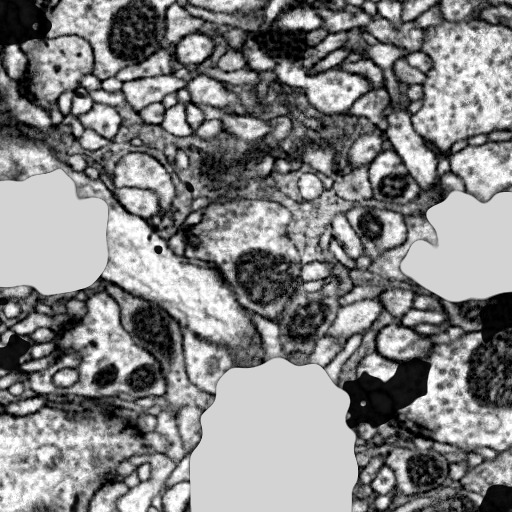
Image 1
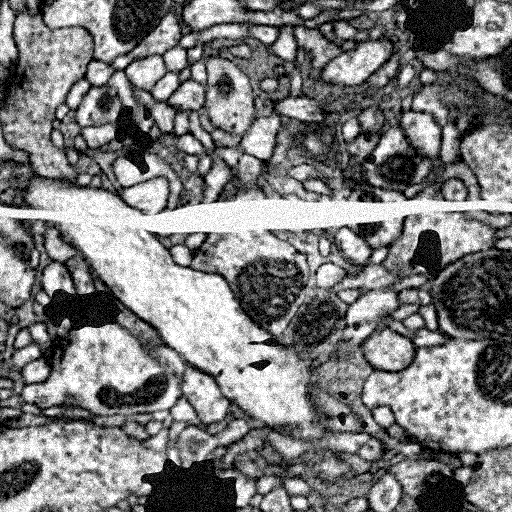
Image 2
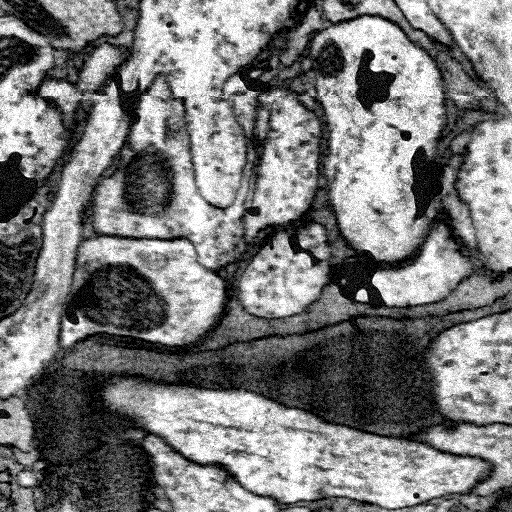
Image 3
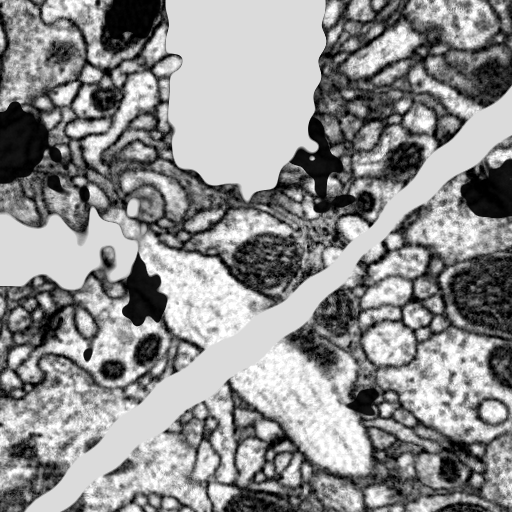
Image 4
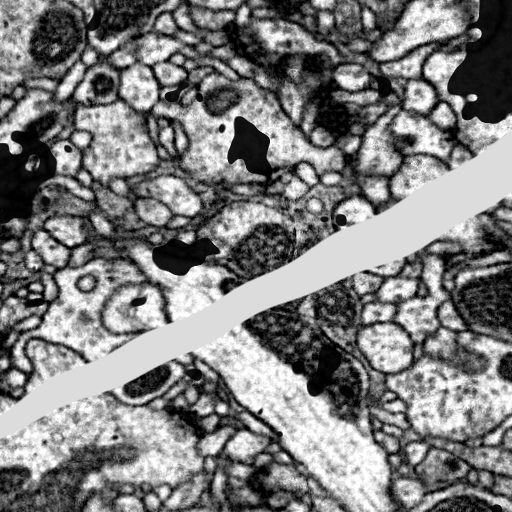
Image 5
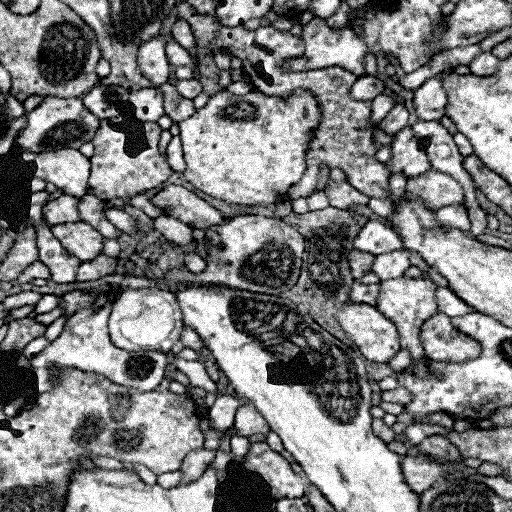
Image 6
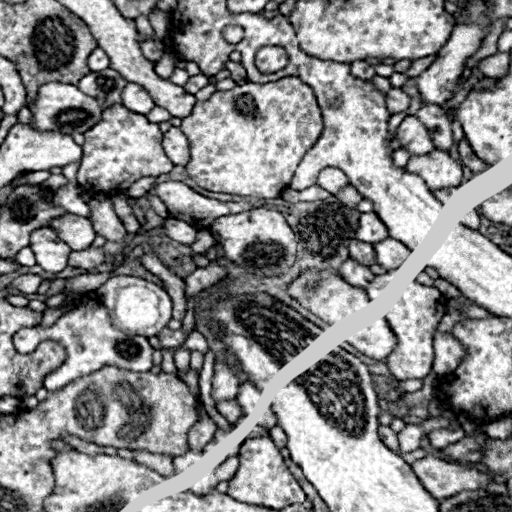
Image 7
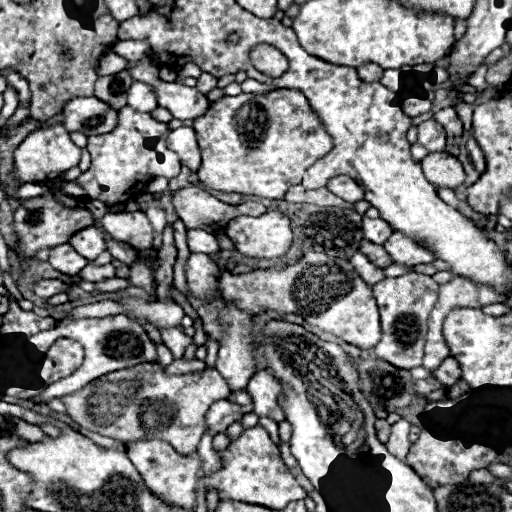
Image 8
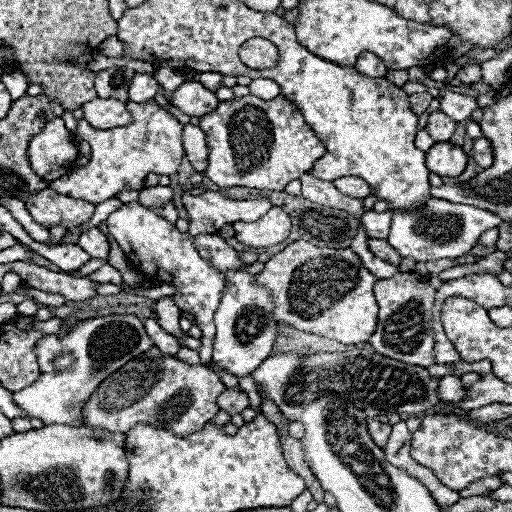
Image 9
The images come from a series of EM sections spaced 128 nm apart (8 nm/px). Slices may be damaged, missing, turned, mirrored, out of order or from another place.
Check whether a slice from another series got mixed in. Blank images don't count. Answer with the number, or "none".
3

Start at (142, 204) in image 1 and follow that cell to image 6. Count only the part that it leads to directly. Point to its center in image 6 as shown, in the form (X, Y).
(176, 232)

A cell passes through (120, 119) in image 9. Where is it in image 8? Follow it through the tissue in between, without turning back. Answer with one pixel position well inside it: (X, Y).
(87, 115)

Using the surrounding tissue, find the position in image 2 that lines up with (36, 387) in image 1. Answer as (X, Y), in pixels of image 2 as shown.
(35, 403)

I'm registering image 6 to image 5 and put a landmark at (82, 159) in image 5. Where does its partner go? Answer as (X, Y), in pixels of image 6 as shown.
(88, 168)

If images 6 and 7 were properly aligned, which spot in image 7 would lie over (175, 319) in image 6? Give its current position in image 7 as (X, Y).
(166, 309)

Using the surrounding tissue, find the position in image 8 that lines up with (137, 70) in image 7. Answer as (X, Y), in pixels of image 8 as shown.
(141, 74)

